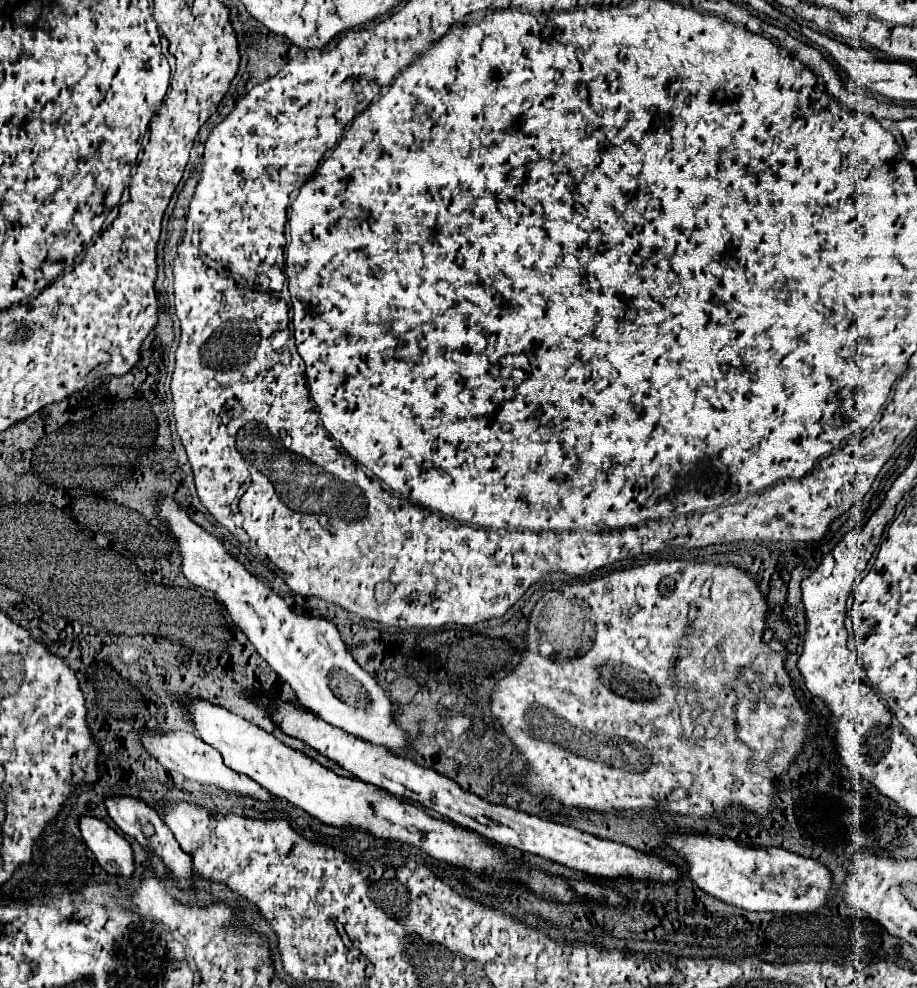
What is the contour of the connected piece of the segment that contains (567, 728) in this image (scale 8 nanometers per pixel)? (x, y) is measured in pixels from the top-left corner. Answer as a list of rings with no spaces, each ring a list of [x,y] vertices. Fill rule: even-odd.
[[[683,560],[652,561],[652,563],[636,567],[636,569],[616,571],[612,575],[608,575],[608,577],[598,579],[598,581],[590,581],[590,583],[584,583],[584,585],[568,587],[564,591],[550,591],[550,593],[544,594],[534,606],[529,617],[528,629],[526,630],[528,653],[524,655],[524,661],[514,669],[512,675],[508,675],[506,679],[500,679],[494,693],[492,693],[492,715],[498,717],[504,723],[506,737],[512,739],[512,743],[520,749],[520,753],[530,763],[530,773],[526,775],[526,781],[528,781],[526,789],[530,793],[538,795],[538,797],[550,795],[550,797],[558,799],[560,803],[564,803],[566,807],[588,807],[588,809],[652,809],[652,807],[658,807],[658,809],[672,811],[672,813],[682,813],[682,815],[712,817],[712,815],[722,815],[724,809],[730,803],[740,803],[740,805],[746,805],[748,809],[752,809],[756,815],[766,815],[772,809],[772,795],[774,795],[772,783],[774,783],[774,777],[782,775],[790,767],[792,759],[796,759],[796,755],[800,753],[800,747],[804,745],[804,741],[808,737],[808,723],[810,723],[810,715],[796,701],[794,689],[790,685],[790,677],[788,677],[788,673],[784,669],[786,649],[784,649],[782,641],[776,641],[776,639],[770,641],[770,643],[762,641],[762,633],[764,633],[764,627],[766,627],[766,611],[768,611],[768,603],[766,603],[764,595],[758,591],[758,585],[754,583],[754,579],[750,579],[746,575],[746,571],[740,571],[740,569],[732,567],[732,565],[710,565],[710,563],[706,562],[691,563]],[[616,697],[630,697],[630,699],[634,699],[638,703],[624,703],[624,699],[616,699]]]

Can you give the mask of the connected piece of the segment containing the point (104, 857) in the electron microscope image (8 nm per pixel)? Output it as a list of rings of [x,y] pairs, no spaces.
[[[90,815],[80,817],[78,825],[80,825],[84,843],[90,847],[90,851],[96,855],[98,863],[110,875],[132,877],[132,871],[134,871],[132,847],[120,833],[116,833],[114,827],[110,827],[102,819],[96,819]]]

